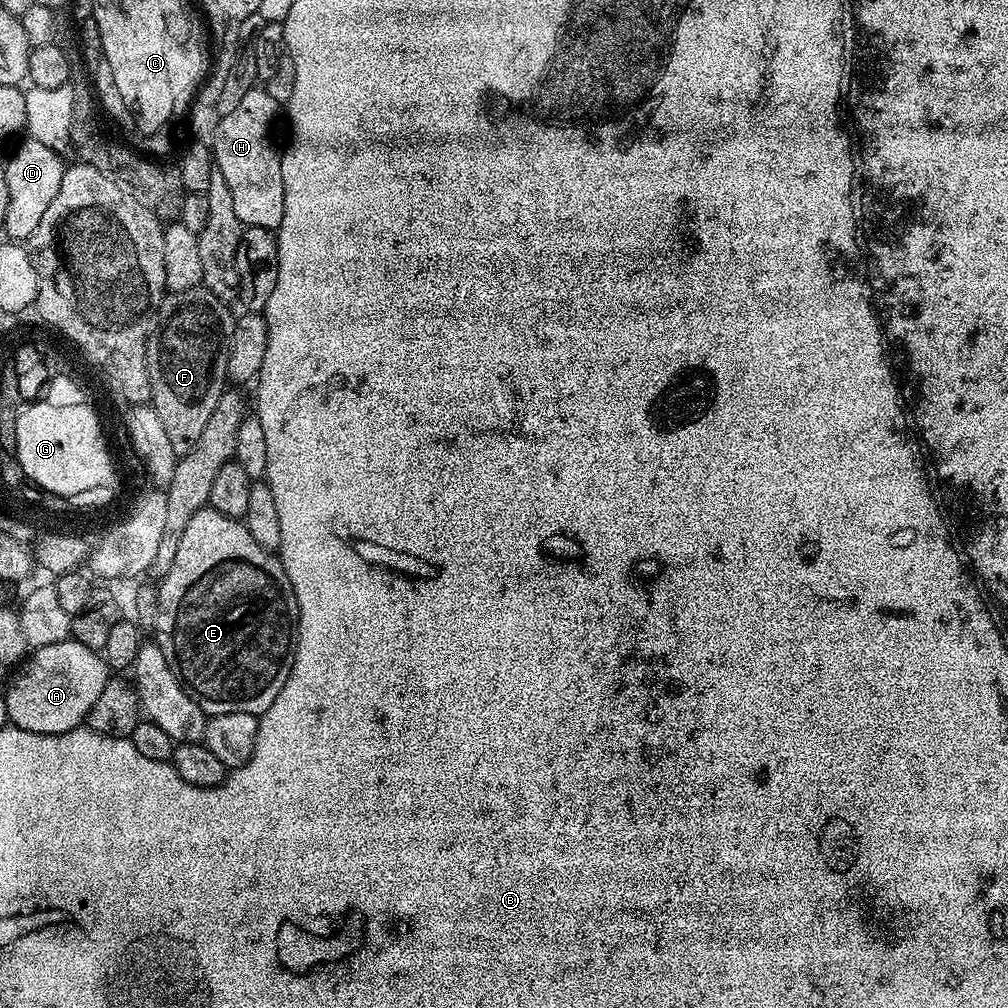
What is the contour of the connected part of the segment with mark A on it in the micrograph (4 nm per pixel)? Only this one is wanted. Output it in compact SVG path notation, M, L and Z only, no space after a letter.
M69 638L62 642L54 642L54 646L35 649L15 669L14 675L7 681L8 693L3 693L2 698L6 702L9 721L15 727L38 734L62 734L81 727L87 721L88 711L94 706L98 694L102 694L102 686L106 686L108 679L110 669L103 655L82 646L82 642Z

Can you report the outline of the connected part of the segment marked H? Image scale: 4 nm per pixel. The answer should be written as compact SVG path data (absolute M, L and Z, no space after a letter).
M253 86L246 94L242 94L238 106L234 110L223 113L215 121L216 133L210 137L210 145L214 168L222 172L226 183L230 186L231 197L234 198L235 213L244 226L249 228L270 228L279 229L284 213L284 183L282 182L282 166L280 158L281 149L272 145L272 136L268 131L272 128L272 119L278 112L278 106L274 98L270 98L267 90L260 86Z

